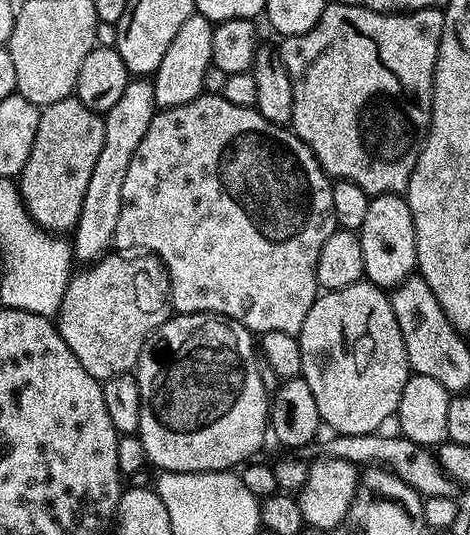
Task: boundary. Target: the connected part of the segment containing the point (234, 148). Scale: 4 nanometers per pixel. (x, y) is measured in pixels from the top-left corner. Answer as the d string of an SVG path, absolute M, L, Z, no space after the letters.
M202 92L197 99L193 99L184 105L178 105L173 109L160 108L158 112L156 112L153 123L149 123L149 131L145 131L145 135L137 147L137 152L133 154L133 160L129 162L129 171L125 171L125 183L121 186L121 211L120 214L117 215L117 229L115 231L113 245L116 250L138 251L143 255L156 257L156 259L162 263L164 271L167 272L169 305L175 313L214 313L220 317L227 318L229 321L234 321L237 325L243 325L255 335L262 335L265 331L285 331L286 333L297 335L305 323L305 315L309 315L309 307L313 307L316 297L321 293L319 284L317 283L317 255L321 255L321 247L325 247L325 239L329 239L329 235L333 235L337 228L335 216L333 215L332 184L332 178L323 172L323 168L317 163L313 151L309 151L307 144L290 128L269 123L269 119L261 116L259 110L254 107L250 109L236 107L234 103L229 103L229 99L225 99L222 95Z

